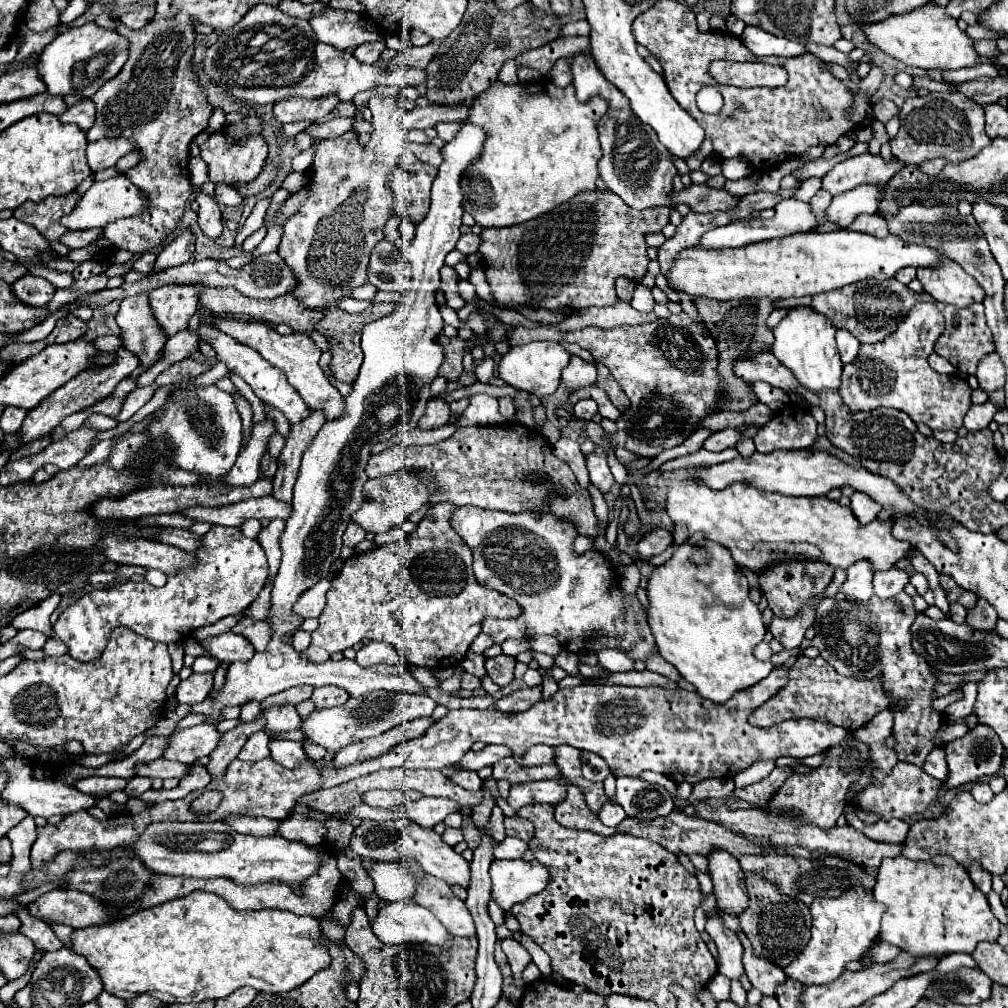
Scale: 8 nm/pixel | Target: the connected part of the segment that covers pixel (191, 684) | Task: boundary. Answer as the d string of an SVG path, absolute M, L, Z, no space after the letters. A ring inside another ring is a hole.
M193 672L187 680L181 680L181 684L175 690L175 698L179 704L203 702L211 692L211 688L213 688L213 674Z

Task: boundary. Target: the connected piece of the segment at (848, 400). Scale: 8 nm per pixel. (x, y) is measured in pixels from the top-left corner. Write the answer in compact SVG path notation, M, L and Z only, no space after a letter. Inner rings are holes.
M925 302L915 304L893 334L889 334L881 342L863 344L859 348L857 358L843 366L841 386L837 390L843 398L843 402L853 412L875 410L875 408L881 408L881 406L897 408L897 410L903 410L905 414L909 414L915 422L927 424L931 430L955 430L957 432L963 426L965 412L971 408L971 386L967 384L967 380L963 380L955 374L949 374L949 376L937 374L927 362L927 358L933 352L933 346L935 346L935 342L937 342L937 338L941 336L943 330L945 330L945 318L935 304L925 304Z

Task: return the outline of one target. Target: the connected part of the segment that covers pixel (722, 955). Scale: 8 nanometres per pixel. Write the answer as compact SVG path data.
M711 912L707 916L707 934L711 936L711 940L717 944L717 950L719 950L719 972L727 978L739 978L743 974L743 946L741 946L741 940L737 938L735 932L731 932L721 916L715 912Z

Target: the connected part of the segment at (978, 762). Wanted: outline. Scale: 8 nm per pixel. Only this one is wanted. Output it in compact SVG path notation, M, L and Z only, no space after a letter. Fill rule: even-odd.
M983 724L971 728L963 738L947 742L945 752L947 752L947 764L949 764L949 778L945 784L949 788L961 786L965 782L975 782L981 776L995 776L1003 764L1003 744L997 738L997 734Z

